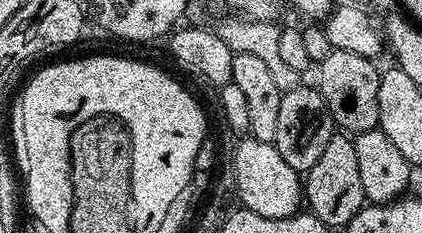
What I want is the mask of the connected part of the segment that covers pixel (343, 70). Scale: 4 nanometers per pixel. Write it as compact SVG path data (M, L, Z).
M333 50L330 56L326 56L326 60L322 60L318 64L320 70L314 79L315 85L318 87L321 96L326 100L326 108L330 108L330 116L333 123L341 131L347 132L349 135L355 136L366 132L367 130L375 130L380 125L380 113L378 112L378 84L382 73L381 67L376 67L377 63L373 59L366 56L358 56L358 52L346 52L345 50Z

